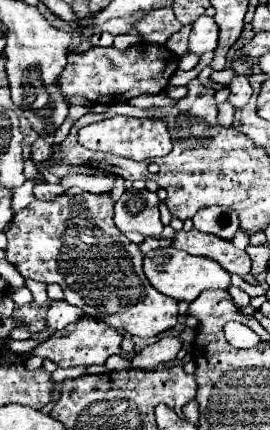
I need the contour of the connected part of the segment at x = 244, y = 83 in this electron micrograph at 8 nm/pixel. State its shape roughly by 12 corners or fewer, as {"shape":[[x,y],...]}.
{"shape":[[234,77],[230,101],[236,109],[244,107],[252,95],[248,77]]}

